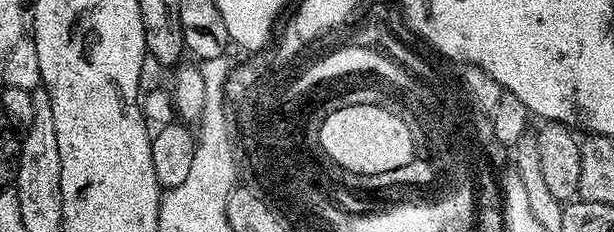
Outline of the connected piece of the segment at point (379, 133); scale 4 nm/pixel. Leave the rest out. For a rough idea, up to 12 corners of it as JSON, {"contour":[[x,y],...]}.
{"contour":[[346,106],[322,125],[330,159],[360,178],[411,162],[399,111]]}

